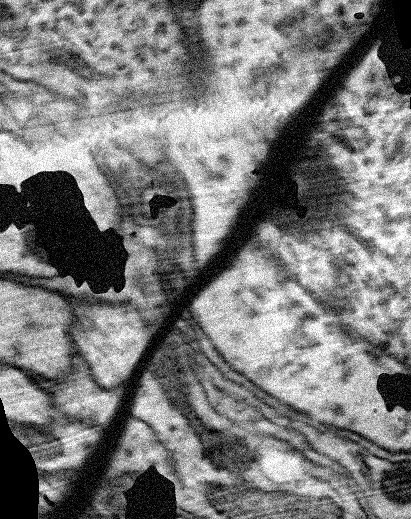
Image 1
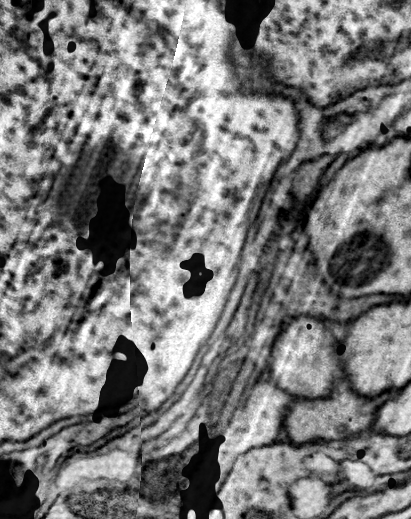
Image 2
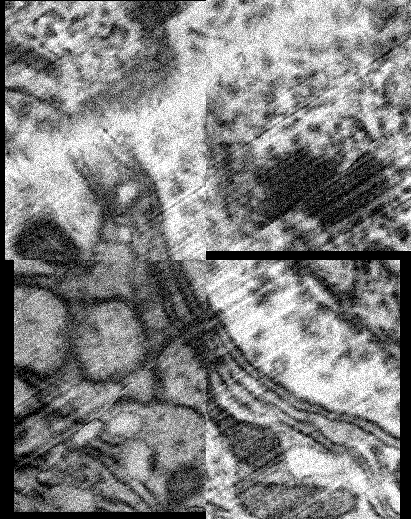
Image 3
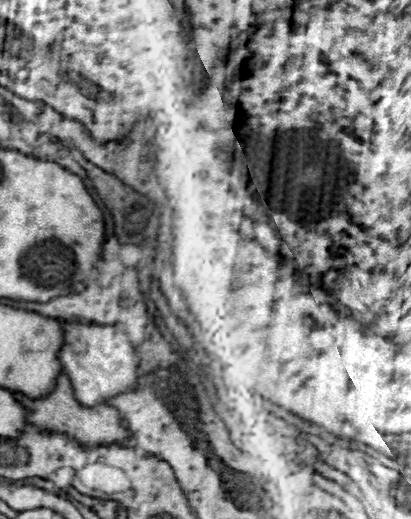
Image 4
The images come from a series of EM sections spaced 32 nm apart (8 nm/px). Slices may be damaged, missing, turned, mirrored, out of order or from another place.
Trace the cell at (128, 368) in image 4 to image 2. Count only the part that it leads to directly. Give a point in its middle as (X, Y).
(303, 362)

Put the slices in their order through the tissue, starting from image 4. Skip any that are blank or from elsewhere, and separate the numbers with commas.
4, 1, 3, 2

